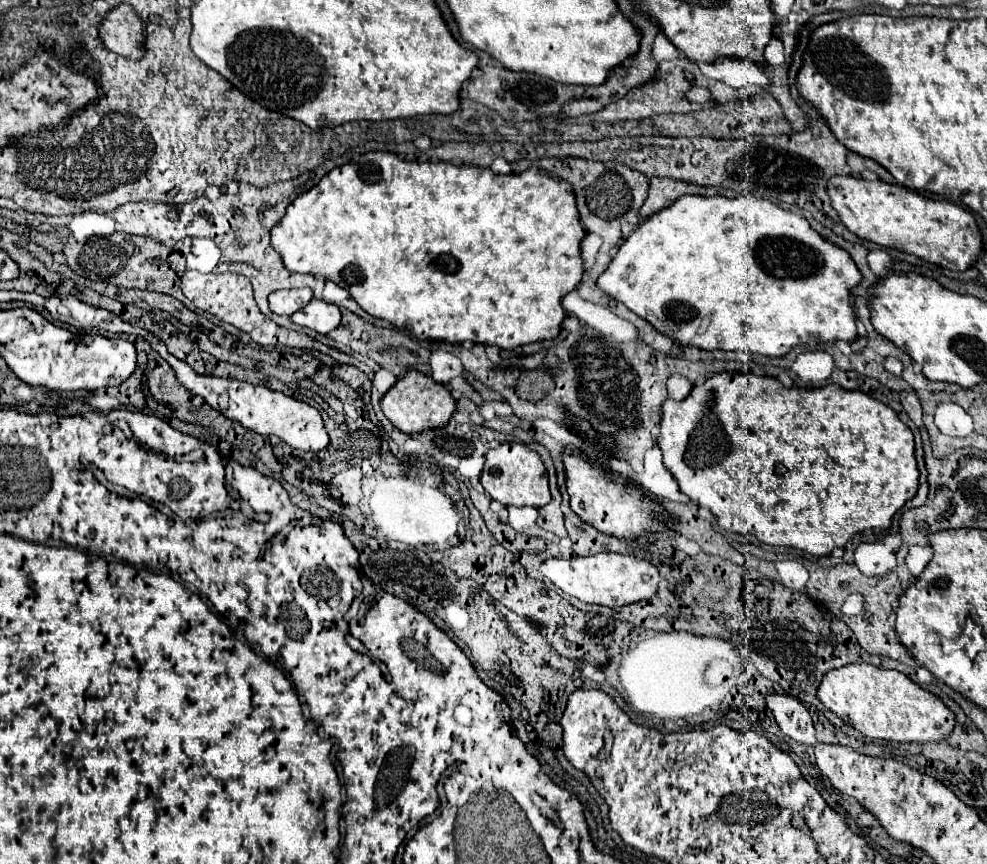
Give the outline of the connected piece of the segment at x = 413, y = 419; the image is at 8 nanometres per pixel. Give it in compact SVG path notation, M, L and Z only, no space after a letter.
M409 369L401 379L397 379L397 383L381 397L381 409L385 413L385 417L403 433L415 433L415 431L423 431L423 429L435 429L435 427L443 427L447 425L447 421L451 419L453 411L457 409L455 399L451 397L449 389L445 389L443 385L435 383L431 377Z

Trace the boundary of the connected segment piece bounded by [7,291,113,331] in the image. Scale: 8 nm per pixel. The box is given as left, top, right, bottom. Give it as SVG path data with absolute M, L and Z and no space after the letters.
M7 291L7 301L25 301L27 305L33 307L45 307L49 311L49 315L53 317L53 321L61 321L65 325L77 327L77 329L101 329L105 331L105 323L109 323L109 319L113 317L113 313L87 305L75 297L67 297L67 299L59 299L59 297L41 297L35 293L19 293L19 291Z

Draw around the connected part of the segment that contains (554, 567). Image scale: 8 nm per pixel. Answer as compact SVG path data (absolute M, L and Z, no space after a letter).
M599 553L591 557L573 557L573 559L547 559L541 563L541 573L565 593L585 601L607 605L611 609L619 609L629 603L637 603L641 599L649 599L657 591L659 573L657 567L645 559L621 555L621 553Z

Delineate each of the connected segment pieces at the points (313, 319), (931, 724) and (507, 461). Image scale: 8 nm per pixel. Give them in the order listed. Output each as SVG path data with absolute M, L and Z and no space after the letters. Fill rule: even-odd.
M313 299L307 307L295 311L295 315L291 315L291 321L295 325L301 325L301 327L307 327L307 329L327 335L341 323L341 311L333 303Z
M867 663L847 665L825 673L817 687L817 697L831 713L871 739L901 743L941 741L955 727L953 711L947 709L937 695L919 687L899 671L881 669Z
M501 443L497 449L491 449L485 453L485 465L481 471L481 485L485 491L503 505L515 505L515 507L543 507L549 503L549 482L545 465L541 457L535 451L521 445L521 443ZM513 447L513 449L505 449Z

